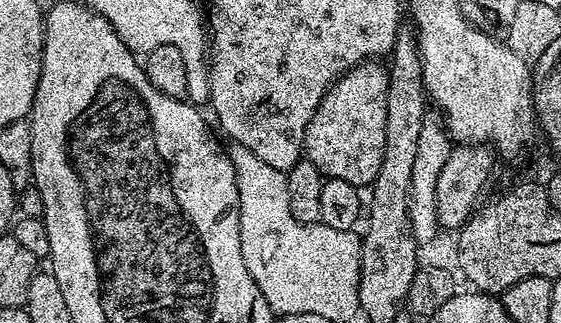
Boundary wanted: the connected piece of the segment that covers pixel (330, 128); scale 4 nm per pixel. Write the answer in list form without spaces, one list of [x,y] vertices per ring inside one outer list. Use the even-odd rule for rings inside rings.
[[[369,60],[360,62],[353,67],[352,70],[347,70],[347,72],[345,72],[322,96],[322,100],[318,104],[318,108],[314,112],[310,124],[306,128],[303,157],[317,166],[317,168],[320,169],[320,173],[323,174],[325,178],[346,180],[346,184],[354,184],[358,188],[368,188],[371,187],[372,181],[378,176],[378,168],[382,168],[384,149],[386,148],[386,92],[388,91],[388,72],[383,65],[380,65],[381,63],[379,61]]]

